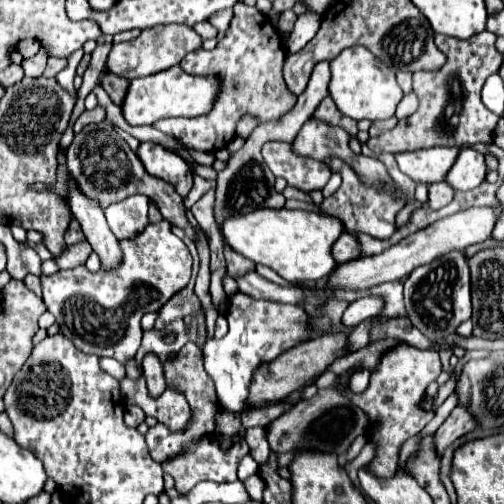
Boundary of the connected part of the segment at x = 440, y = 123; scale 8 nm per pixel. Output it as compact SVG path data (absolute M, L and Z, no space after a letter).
M482 31L474 39L454 39L435 34L436 47L446 55L446 63L438 71L414 73L414 93L418 95L418 109L406 119L400 119L392 131L368 139L368 147L376 153L402 153L436 145L462 147L462 145L492 145L492 133L500 117L488 111L480 99L484 81L494 75L502 65L502 55L496 51L496 35Z

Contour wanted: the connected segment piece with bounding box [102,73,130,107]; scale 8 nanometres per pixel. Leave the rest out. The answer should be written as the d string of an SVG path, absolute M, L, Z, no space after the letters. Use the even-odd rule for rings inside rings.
M106 73L104 79L102 79L102 87L104 91L110 95L110 99L122 107L122 97L126 97L126 87L130 85L128 79L122 79L118 75L112 75L112 73Z

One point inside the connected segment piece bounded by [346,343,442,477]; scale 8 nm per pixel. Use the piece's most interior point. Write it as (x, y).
(391, 401)

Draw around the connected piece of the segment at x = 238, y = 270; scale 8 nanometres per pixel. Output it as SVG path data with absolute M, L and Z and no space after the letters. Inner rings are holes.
M224 245L224 255L226 255L226 265L228 265L228 275L232 279L240 279L242 275L246 275L246 271L254 271L254 263L242 255L236 255L228 245Z

